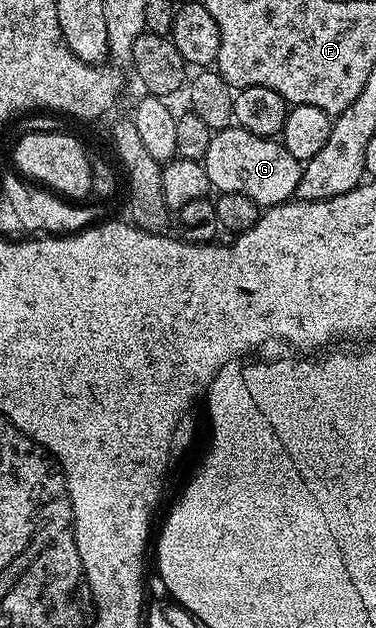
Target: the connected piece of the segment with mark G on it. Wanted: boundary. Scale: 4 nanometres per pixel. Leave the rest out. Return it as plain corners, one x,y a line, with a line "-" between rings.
237,126
217,129
211,135
204,163
211,189
219,193
244,194
244,198
252,198
252,202
260,206
287,203
302,181
303,161
292,158
282,143

